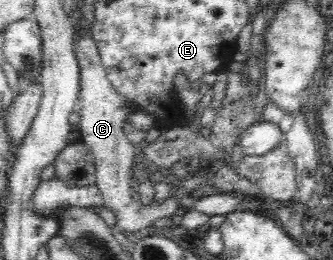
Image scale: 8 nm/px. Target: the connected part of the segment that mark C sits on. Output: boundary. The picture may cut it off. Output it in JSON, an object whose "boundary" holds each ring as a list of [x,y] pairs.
{"boundary":[[[83,20],[85,33],[83,38],[74,43],[74,51],[79,63],[80,89],[77,99],[77,113],[79,114],[78,129],[81,133],[80,142],[90,148],[94,154],[96,164],[96,184],[102,190],[104,206],[109,207],[117,215],[116,229],[139,231],[152,226],[157,220],[169,218],[176,209],[178,200],[166,198],[163,202],[154,202],[148,205],[132,198],[134,188],[131,186],[131,167],[138,148],[130,143],[124,133],[124,123],[135,113],[134,106],[112,85],[101,63],[102,59],[93,42],[92,35],[87,36],[86,22]]]}

